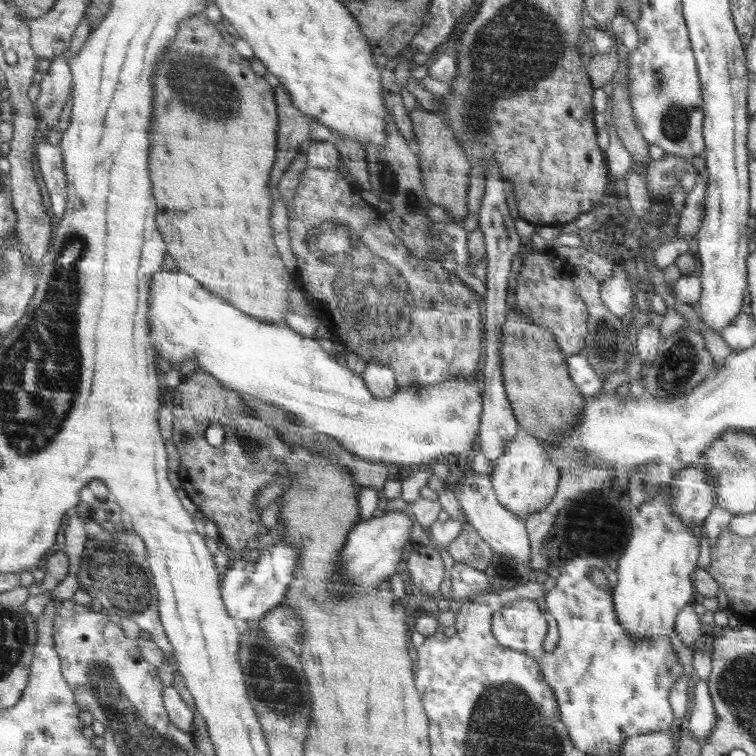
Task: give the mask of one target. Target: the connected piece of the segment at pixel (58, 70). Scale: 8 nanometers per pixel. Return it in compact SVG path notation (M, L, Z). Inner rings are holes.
M70 50L51 59L50 68L44 72L40 82L40 91L34 106L40 112L40 118L51 128L58 124L66 101L73 92L73 76L70 71Z

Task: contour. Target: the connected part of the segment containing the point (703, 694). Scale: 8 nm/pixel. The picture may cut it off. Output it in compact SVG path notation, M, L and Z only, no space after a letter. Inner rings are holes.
M700 680L695 684L694 706L690 712L688 729L703 747L716 724L717 713L709 693L709 683L707 680Z

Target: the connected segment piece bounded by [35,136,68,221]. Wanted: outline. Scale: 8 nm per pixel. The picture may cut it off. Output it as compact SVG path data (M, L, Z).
M47 138L35 145L35 155L50 194L54 220L57 221L65 216L65 209L68 208L68 176L65 174L61 147L47 143Z

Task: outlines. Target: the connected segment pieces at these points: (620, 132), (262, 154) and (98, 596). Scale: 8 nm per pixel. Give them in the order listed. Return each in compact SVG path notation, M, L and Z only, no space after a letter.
M619 35L616 37L616 46L619 50L619 67L612 79L615 87L611 108L613 124L616 128L617 137L622 146L630 153L633 162L647 164L651 160L649 144L642 138L643 134L637 129L627 93L628 72L630 72L628 57L630 57L632 50L628 50L622 44Z
M206 12L190 17L182 26L176 40L170 44L170 54L162 58L162 66L158 66L158 110L154 110L154 162L150 162L150 170L154 170L154 190L158 190L158 206L162 206L162 214L158 215L158 222L162 222L162 232L168 243L170 256L178 266L179 271L192 275L206 290L221 296L224 302L232 303L245 314L266 322L284 324L284 315L291 311L288 306L288 290L290 290L290 274L286 272L284 262L278 256L278 250L272 240L272 226L270 226L270 210L272 210L272 194L270 194L269 180L272 167L276 160L276 132L278 132L278 114L274 104L275 88L264 78L256 76L250 68L250 61L236 51L232 42L224 40L216 30L216 24L208 20Z
M104 522L104 524L100 525L104 531L97 535L88 534L84 551L80 558L80 569L78 569L79 589L88 592L93 600L98 600L115 619L128 617L136 622L141 630L151 634L151 640L160 647L166 658L170 658L169 662L173 666L175 676L173 685L193 712L196 710L193 698L186 690L184 679L175 667L172 646L168 642L159 617L156 596L157 588L153 582L153 576L150 574L149 564L147 562L144 563L143 560L138 562L138 558L134 556L127 544L124 543L124 540L112 535L114 532L124 535L121 522Z

